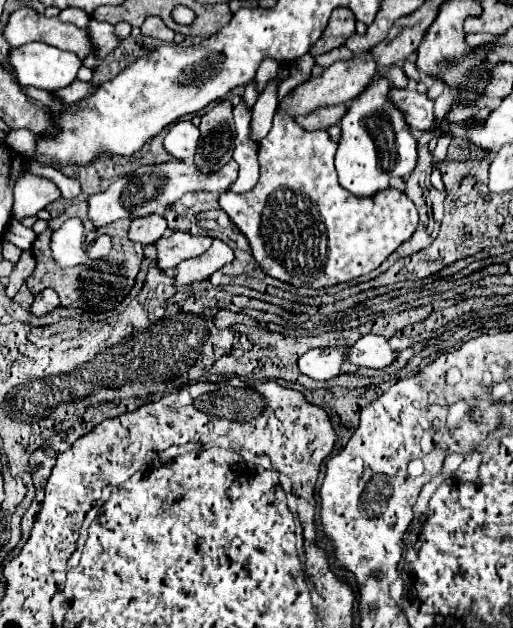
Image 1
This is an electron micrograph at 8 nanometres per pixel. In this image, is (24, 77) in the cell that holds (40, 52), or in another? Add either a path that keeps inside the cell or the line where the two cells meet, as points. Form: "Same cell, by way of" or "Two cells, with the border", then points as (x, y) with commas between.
Same cell, by way of (34, 62)

